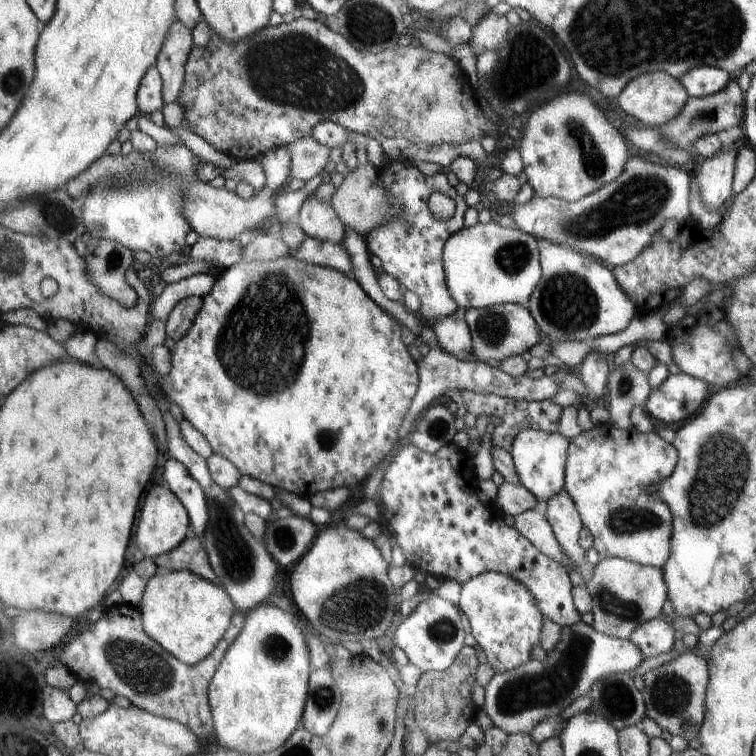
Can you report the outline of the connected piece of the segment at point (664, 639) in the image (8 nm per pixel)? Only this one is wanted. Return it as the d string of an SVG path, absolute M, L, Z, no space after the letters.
M652 619L638 626L628 640L638 647L643 659L670 652L674 646L674 630L663 619Z

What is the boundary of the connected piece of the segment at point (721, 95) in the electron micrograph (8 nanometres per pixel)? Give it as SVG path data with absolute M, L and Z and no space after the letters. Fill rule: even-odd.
M733 76L728 86L719 90L716 94L704 98L688 97L679 115L665 125L658 126L658 128L661 129L661 133L672 144L676 144L680 149L687 150L691 156L694 156L696 154L693 144L701 136L718 133L727 127L740 126L742 124L745 109L744 95L745 93L739 87L736 78Z

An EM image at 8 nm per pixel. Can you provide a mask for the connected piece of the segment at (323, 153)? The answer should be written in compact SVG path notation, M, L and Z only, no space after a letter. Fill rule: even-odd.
M311 132L304 137L296 136L293 143L286 148L292 161L289 179L298 178L302 182L308 182L316 174L331 169L331 148L320 144Z

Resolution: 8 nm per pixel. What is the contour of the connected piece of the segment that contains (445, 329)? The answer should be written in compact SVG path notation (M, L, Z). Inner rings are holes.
M453 314L436 319L432 326L438 346L458 360L474 359L470 329L464 319L457 319Z

